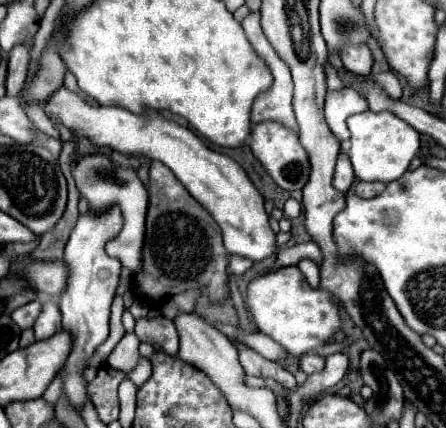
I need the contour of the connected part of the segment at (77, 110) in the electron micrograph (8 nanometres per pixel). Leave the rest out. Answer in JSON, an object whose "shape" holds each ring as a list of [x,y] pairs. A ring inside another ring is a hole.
{"shape":[[[60,88],[44,106],[44,110],[52,116],[60,116],[58,120],[70,128],[70,132],[78,136],[88,136],[98,146],[110,146],[116,152],[132,154],[140,152],[148,160],[164,162],[176,178],[184,184],[184,188],[202,204],[216,224],[222,230],[224,248],[230,254],[238,254],[260,262],[270,258],[276,250],[276,234],[270,228],[268,214],[264,210],[264,198],[246,176],[242,166],[228,158],[226,154],[214,152],[188,128],[182,128],[170,120],[164,120],[156,112],[148,112],[144,116],[136,116],[124,108],[108,108],[108,106],[88,106],[78,94]]]}

